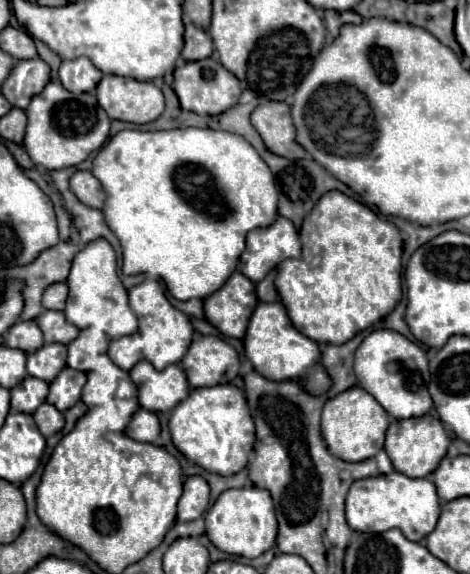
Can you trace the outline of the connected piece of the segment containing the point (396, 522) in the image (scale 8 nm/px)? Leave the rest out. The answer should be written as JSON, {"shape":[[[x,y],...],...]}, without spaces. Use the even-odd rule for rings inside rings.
{"shape":[[[400,472],[356,480],[346,498],[346,522],[356,532],[402,530],[408,540],[422,542],[436,526],[440,516],[440,500],[428,478],[408,478]]]}

